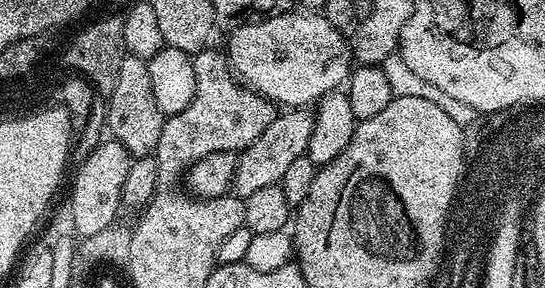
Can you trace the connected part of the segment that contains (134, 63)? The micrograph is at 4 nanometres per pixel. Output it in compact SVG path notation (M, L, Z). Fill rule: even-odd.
M127 55L121 64L114 94L105 107L106 125L110 128L109 136L121 143L129 151L131 158L149 157L155 152L164 115L156 105L156 95L152 93L152 79L149 78L145 60Z

